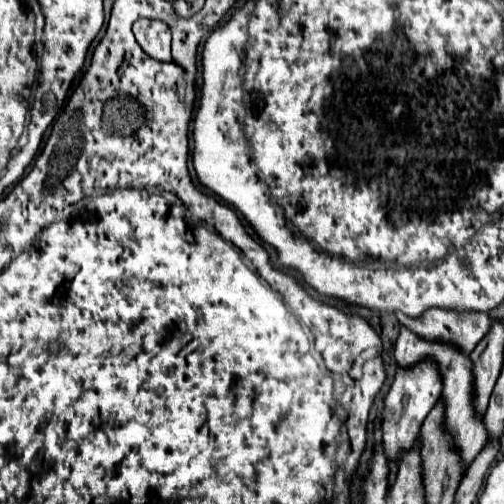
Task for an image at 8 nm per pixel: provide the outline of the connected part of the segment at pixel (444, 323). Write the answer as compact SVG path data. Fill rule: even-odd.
M427 309L419 317L409 317L395 313L399 323L409 327L423 339L441 339L459 345L465 353L471 353L475 345L485 337L491 327L487 313L477 311L457 311L457 309Z

